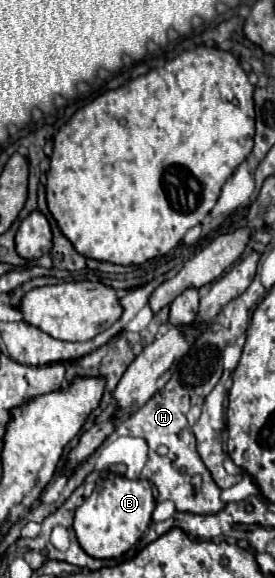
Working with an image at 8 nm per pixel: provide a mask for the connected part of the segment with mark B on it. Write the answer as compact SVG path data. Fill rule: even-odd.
M105 478L95 486L93 494L75 512L73 530L81 548L101 560L119 558L129 552L141 534L151 524L151 512L155 508L155 498L149 480L129 480L129 478Z

